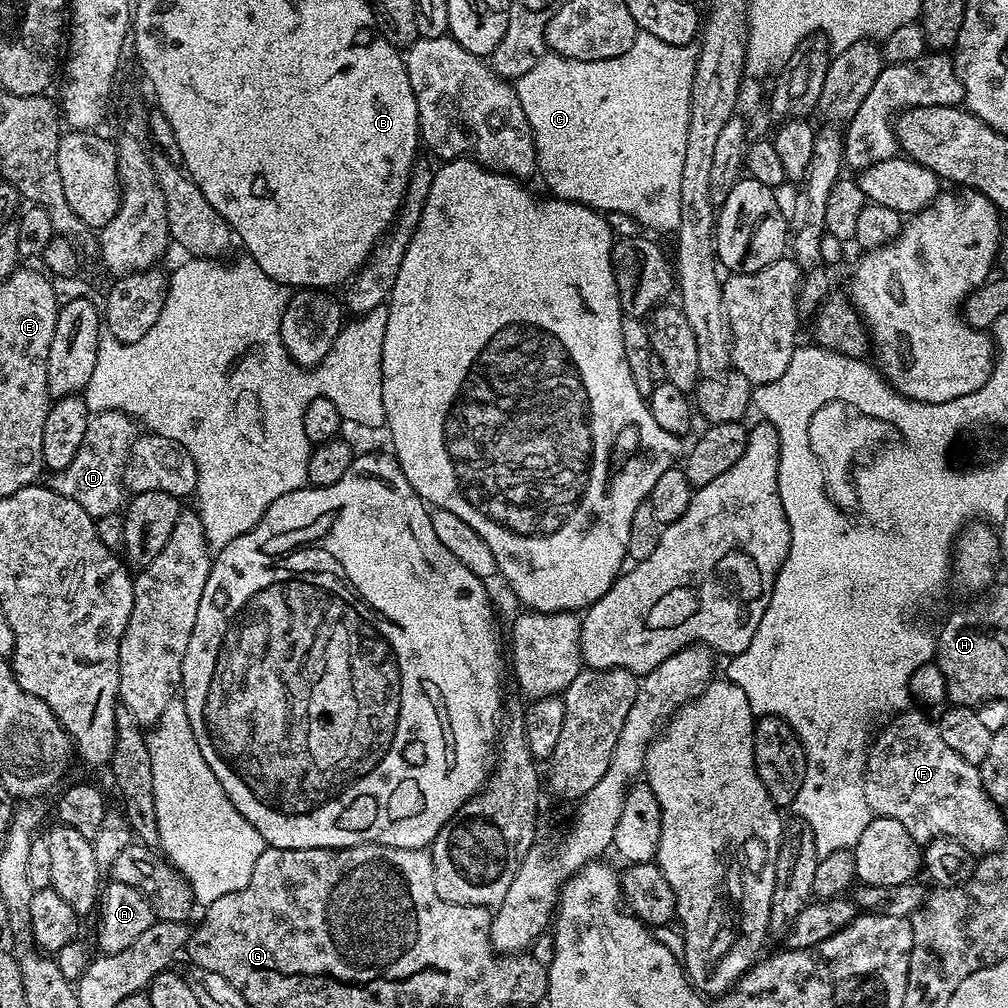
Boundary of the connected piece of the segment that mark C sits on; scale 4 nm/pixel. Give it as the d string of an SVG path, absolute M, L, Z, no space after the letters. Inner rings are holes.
M637 31L634 38L634 46L630 46L630 50L626 50L626 54L615 56L614 58L606 58L605 60L571 60L565 56L557 56L555 54L546 54L538 62L538 66L534 66L534 70L529 70L526 74L522 74L514 81L514 87L518 94L518 102L522 102L522 114L526 114L526 122L532 131L534 138L534 146L536 147L536 163L538 165L538 176L544 179L544 184L549 188L551 195L557 200L569 200L575 204L585 204L587 208L594 208L597 212L605 214L613 214L612 212L621 212L624 216L633 216L640 224L668 224L674 226L682 218L682 206L678 193L682 191L682 162L686 158L686 130L690 130L690 102L692 101L692 79L696 73L696 57L697 49L692 46L674 46L662 42L662 38L654 38L654 34L649 32Z

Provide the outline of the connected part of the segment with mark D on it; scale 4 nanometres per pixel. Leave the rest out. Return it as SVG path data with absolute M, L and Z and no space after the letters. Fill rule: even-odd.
M98 412L89 419L86 426L86 438L82 438L82 446L78 454L74 454L74 462L66 466L60 472L53 472L46 480L47 487L53 488L58 494L78 502L86 514L93 518L108 516L111 512L120 512L126 504L126 489L122 479L122 469L125 460L128 458L128 451L132 449L138 437L138 424L133 417L126 415L124 412Z

